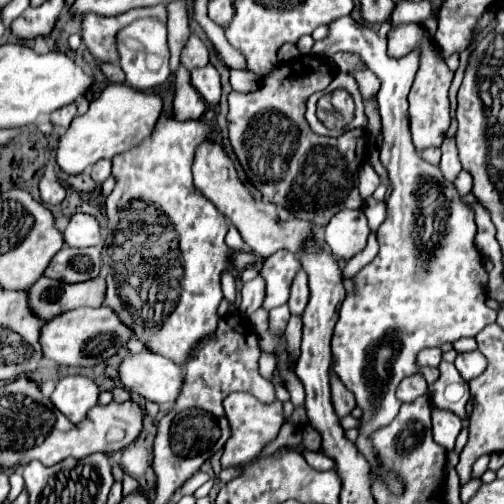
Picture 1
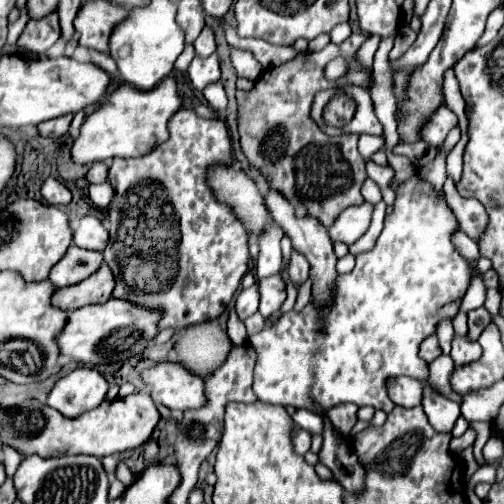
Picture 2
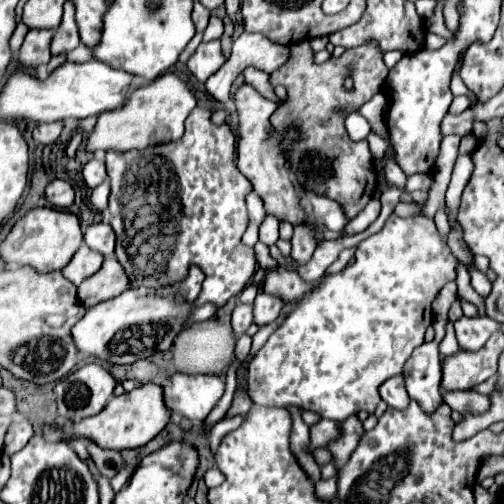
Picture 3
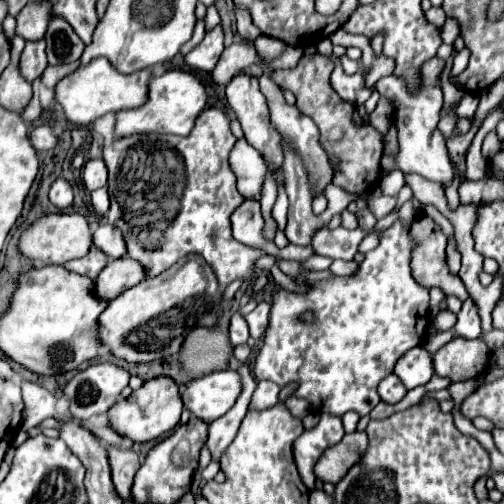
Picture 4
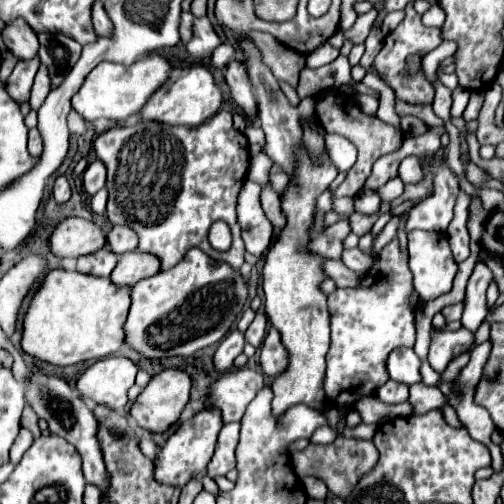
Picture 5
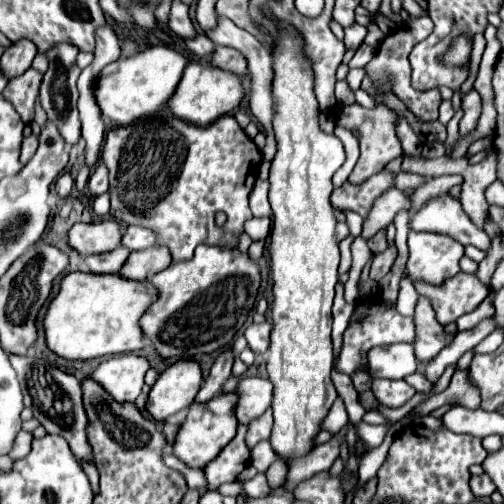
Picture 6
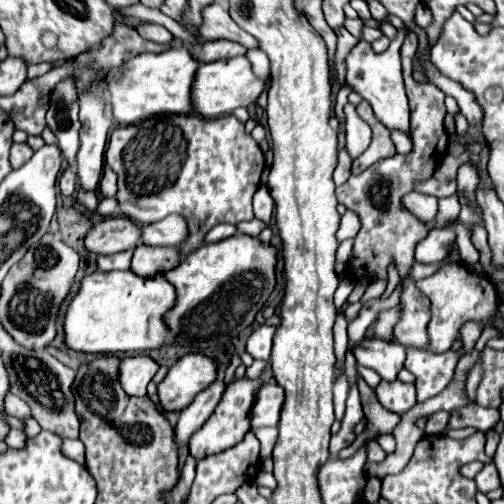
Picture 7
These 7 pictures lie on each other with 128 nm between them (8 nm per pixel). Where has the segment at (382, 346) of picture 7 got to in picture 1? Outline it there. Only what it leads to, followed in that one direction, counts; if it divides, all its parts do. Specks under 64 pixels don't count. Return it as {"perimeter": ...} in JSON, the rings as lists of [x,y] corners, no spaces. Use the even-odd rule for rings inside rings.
{"perimeter":[[[434,406],[432,408],[432,430],[434,430],[434,440],[438,444],[444,444],[444,448],[452,450],[456,436],[462,430],[462,420],[454,412]]]}

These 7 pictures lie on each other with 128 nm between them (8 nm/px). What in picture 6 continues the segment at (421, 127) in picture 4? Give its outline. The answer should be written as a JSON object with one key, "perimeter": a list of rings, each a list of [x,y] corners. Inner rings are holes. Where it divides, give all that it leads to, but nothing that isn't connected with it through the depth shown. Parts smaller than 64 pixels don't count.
{"perimeter":[[[450,194],[430,200],[410,218],[412,230],[426,230],[448,234],[460,244],[474,244],[476,248],[488,248],[490,238],[484,230],[480,230],[470,216],[462,210],[460,202]]]}

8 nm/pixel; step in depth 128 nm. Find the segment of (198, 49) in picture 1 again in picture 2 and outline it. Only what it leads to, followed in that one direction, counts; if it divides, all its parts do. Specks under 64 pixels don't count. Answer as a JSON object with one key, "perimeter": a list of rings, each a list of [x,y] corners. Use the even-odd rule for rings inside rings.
{"perimeter":[[[204,28],[202,34],[194,40],[194,48],[198,56],[208,56],[216,50],[216,38],[214,38],[214,30],[212,28]]]}

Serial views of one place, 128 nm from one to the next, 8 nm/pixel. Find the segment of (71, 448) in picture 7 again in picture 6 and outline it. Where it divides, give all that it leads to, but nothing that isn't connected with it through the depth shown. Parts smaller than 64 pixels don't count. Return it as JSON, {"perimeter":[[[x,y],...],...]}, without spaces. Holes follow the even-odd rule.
{"perimeter":[[[80,460],[80,466],[86,472],[86,476],[90,478],[90,484],[92,484],[94,492],[96,492],[98,490],[98,470],[96,470],[96,466],[90,460]]]}

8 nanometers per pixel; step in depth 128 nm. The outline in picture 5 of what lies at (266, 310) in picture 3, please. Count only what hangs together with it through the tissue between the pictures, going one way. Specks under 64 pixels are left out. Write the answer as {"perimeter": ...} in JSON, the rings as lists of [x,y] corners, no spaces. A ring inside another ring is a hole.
{"perimeter":[[[258,312],[256,318],[254,318],[254,322],[248,326],[248,330],[244,334],[246,342],[252,344],[254,348],[260,348],[262,342],[264,342],[264,336],[266,336],[266,324],[268,324],[266,314],[264,312]]]}

